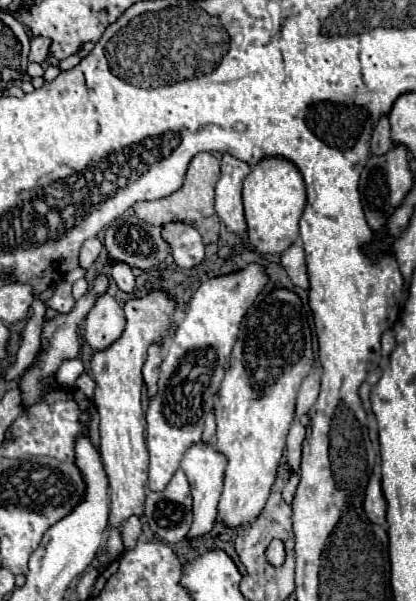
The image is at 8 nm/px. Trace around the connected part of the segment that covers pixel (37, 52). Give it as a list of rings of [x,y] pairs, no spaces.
[[[34,38],[32,44],[30,44],[30,62],[38,62],[42,64],[46,60],[46,54],[48,54],[48,46],[50,46],[50,40],[48,38]]]

